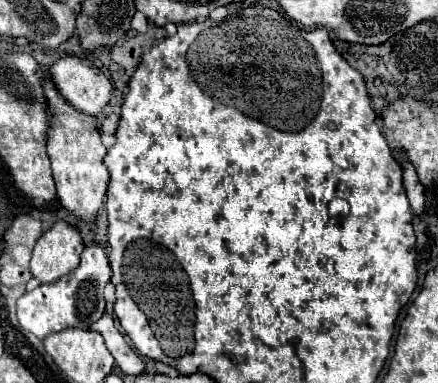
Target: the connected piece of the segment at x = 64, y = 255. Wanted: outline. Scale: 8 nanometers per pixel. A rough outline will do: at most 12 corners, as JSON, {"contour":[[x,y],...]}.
{"contour":[[54,222],[32,250],[30,270],[52,284],[80,262],[80,232]]}

